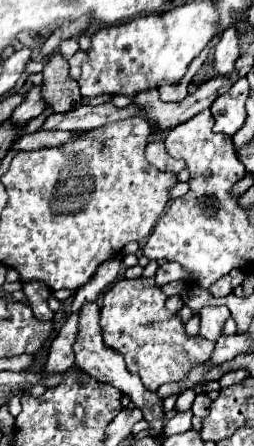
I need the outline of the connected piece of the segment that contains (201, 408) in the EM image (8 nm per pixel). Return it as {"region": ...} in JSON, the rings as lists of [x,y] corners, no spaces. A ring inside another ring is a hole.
{"region":[[[197,395],[195,401],[193,401],[193,415],[199,417],[199,419],[205,419],[209,415],[209,405],[211,405],[211,397],[209,395]]]}

